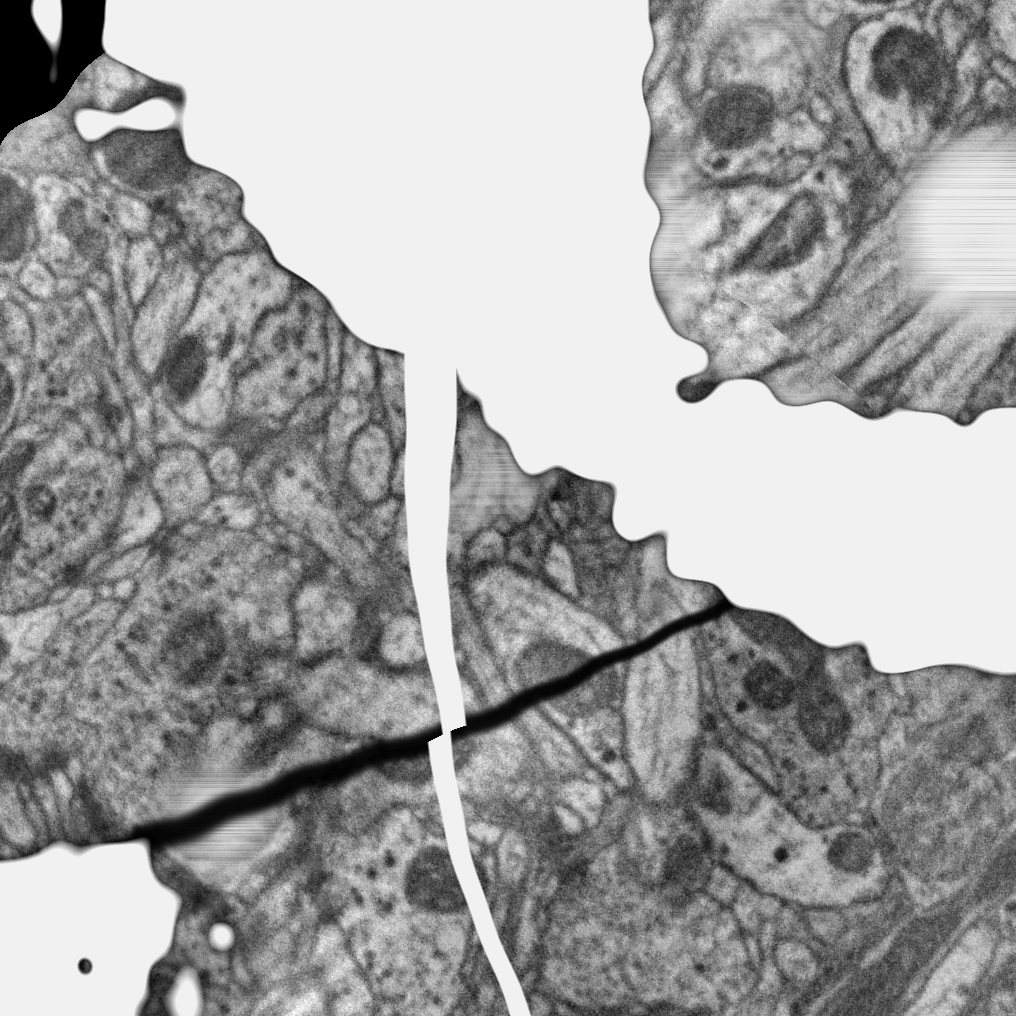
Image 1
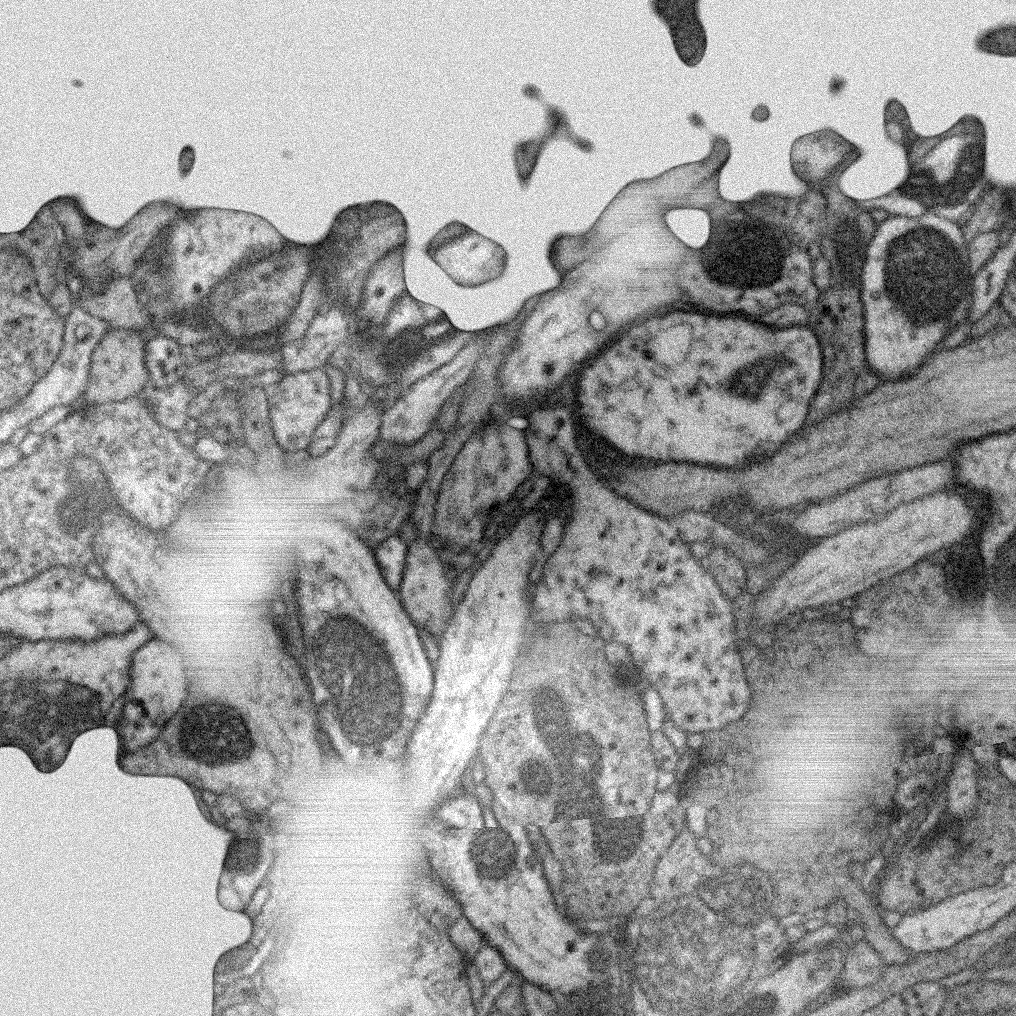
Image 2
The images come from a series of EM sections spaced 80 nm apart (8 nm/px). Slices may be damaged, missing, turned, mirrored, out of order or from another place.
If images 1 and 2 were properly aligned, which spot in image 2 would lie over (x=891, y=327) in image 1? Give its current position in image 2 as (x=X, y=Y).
(x=821, y=496)

